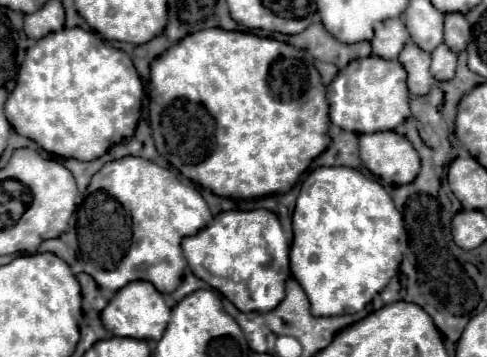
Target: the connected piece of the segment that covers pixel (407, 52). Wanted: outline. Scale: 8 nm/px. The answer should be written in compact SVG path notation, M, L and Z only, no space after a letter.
M409 41L401 55L399 55L401 65L407 71L407 87L413 95L425 95L429 87L433 85L433 75L429 71L431 67L431 55L427 51L421 51L413 41Z

